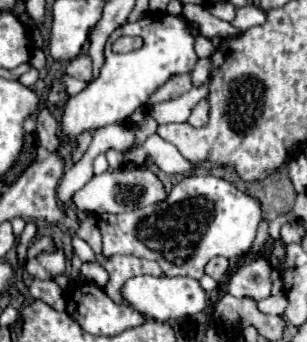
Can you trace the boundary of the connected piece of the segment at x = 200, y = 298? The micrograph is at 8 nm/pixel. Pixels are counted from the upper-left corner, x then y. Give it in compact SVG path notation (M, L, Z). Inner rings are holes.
M134 276L122 286L122 298L128 302L134 310L138 310L142 316L148 316L158 322L174 320L180 316L192 316L206 306L206 292L202 290L200 282L194 278L168 278L168 276Z

